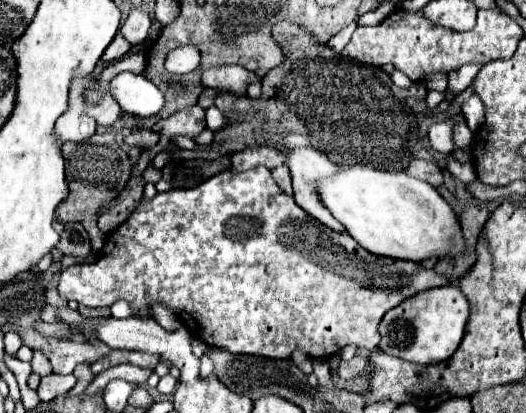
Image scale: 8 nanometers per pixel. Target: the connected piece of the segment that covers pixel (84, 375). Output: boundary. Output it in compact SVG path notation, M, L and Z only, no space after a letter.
M86 363L77 365L76 369L74 369L74 375L78 377L78 383L76 383L76 387L70 389L66 395L80 395L80 393L86 389L86 385L90 383L90 379L94 377L92 371L90 371L90 365L86 365Z

